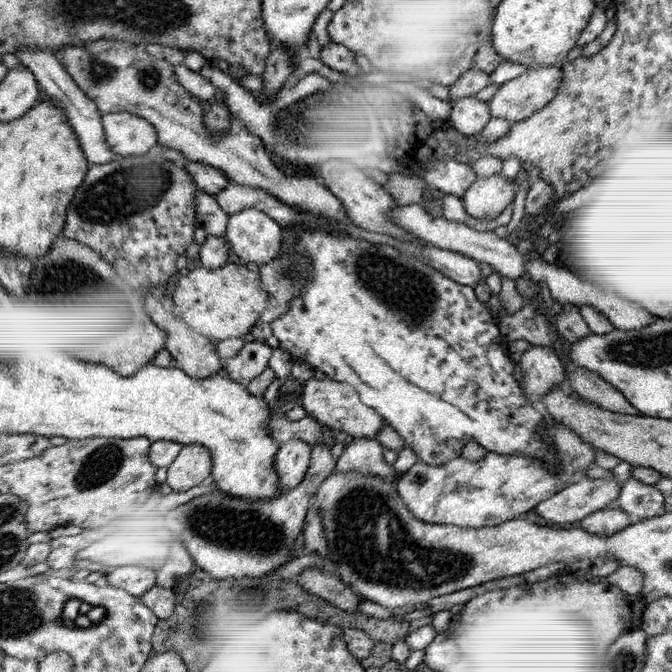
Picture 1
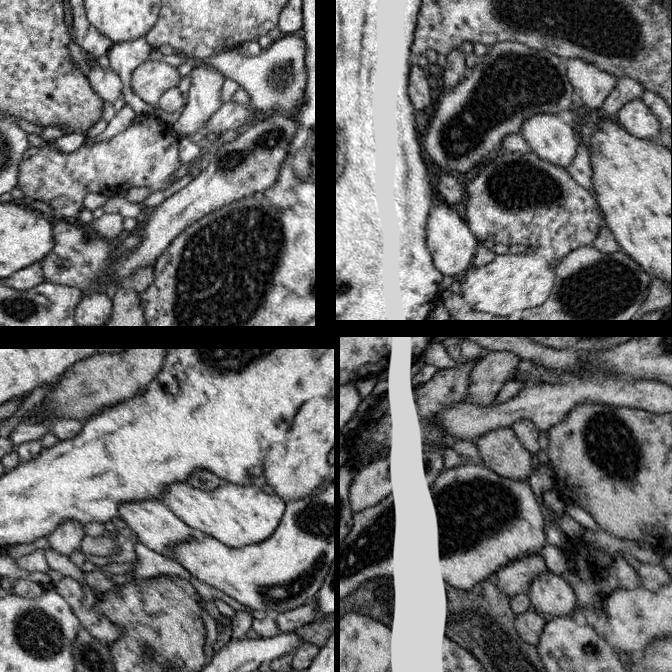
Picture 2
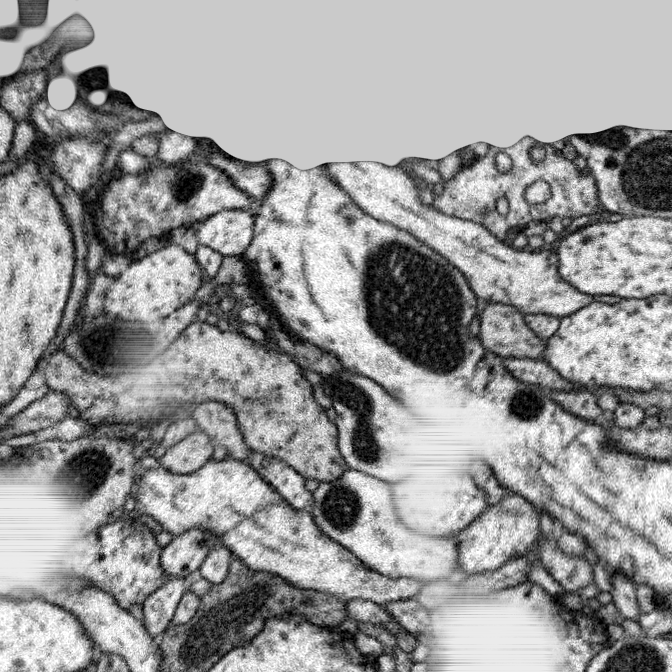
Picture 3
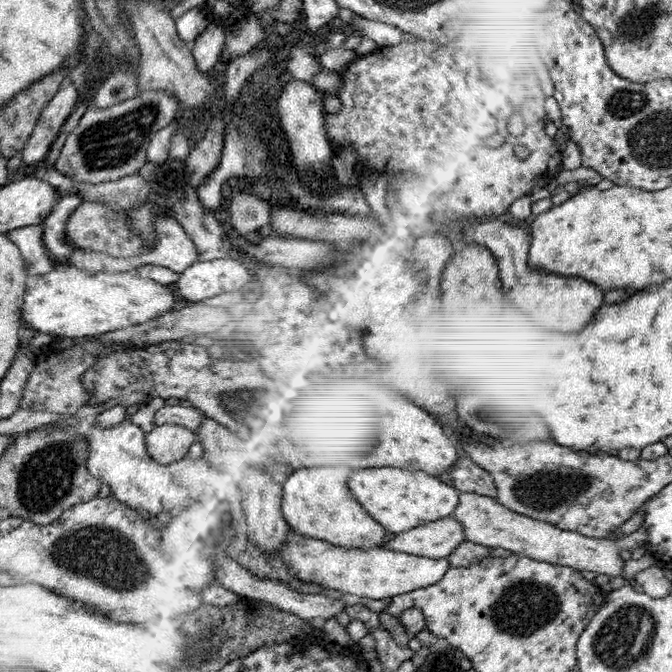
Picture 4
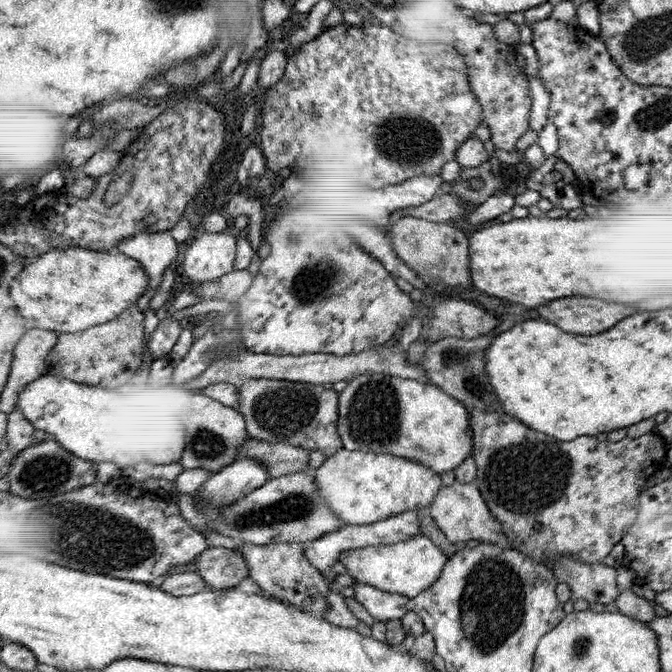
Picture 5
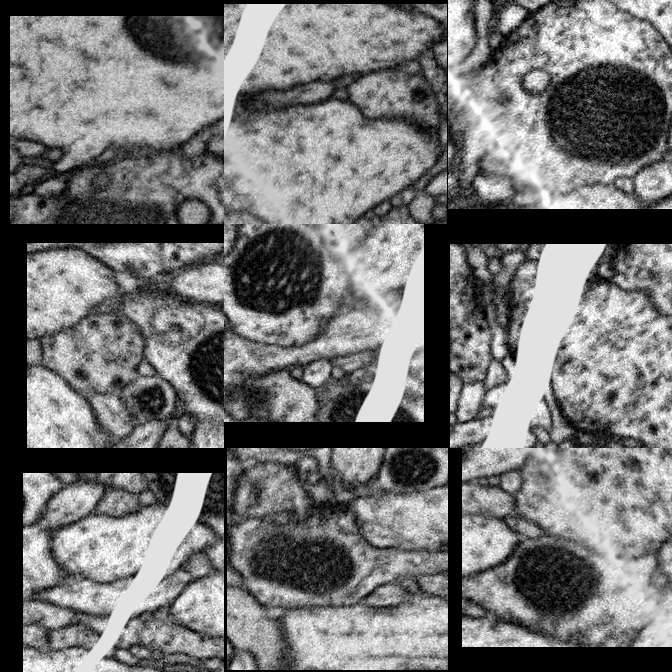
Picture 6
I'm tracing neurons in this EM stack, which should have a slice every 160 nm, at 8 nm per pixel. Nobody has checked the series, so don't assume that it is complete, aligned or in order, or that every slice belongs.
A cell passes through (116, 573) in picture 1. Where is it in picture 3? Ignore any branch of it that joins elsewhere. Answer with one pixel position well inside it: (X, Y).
(186, 554)

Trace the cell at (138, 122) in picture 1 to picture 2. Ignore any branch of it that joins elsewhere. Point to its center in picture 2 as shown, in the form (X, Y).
(549, 139)

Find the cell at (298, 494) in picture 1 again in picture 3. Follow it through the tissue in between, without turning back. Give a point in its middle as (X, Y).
(225, 496)

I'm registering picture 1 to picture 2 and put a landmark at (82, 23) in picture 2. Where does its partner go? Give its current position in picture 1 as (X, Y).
(585, 16)

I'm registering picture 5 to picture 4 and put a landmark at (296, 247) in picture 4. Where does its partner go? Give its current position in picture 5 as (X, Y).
(286, 205)

